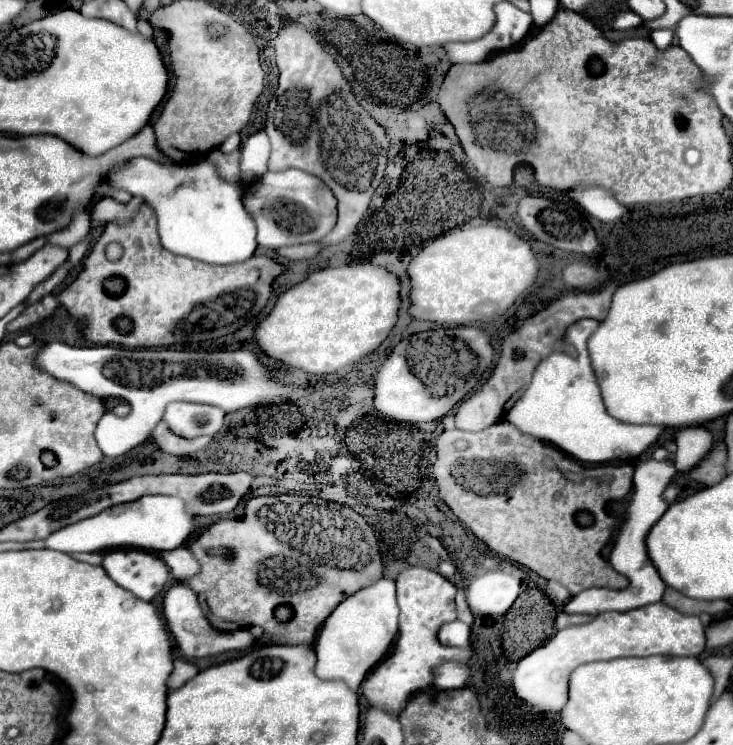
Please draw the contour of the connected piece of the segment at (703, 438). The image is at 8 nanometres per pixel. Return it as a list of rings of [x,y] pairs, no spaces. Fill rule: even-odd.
[[[684,427],[676,433],[676,443],[680,447],[680,465],[676,469],[680,473],[692,471],[692,467],[700,465],[700,459],[712,451],[712,433],[706,427]]]

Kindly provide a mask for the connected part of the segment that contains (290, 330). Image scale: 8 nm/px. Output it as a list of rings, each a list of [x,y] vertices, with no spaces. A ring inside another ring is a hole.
[[[354,263],[316,271],[278,297],[274,309],[256,325],[252,341],[264,355],[276,359],[290,369],[300,369],[310,375],[334,373],[372,353],[388,337],[388,333],[398,321],[398,291],[400,281],[386,269],[370,263]]]

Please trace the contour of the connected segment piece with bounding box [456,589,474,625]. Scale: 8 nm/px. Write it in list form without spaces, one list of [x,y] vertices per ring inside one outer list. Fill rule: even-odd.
[[[462,589],[456,595],[456,609],[458,609],[458,619],[464,621],[464,623],[468,623],[468,625],[472,625],[474,617],[472,617],[472,611],[470,611],[470,607],[466,603],[466,597],[464,597],[464,591]]]

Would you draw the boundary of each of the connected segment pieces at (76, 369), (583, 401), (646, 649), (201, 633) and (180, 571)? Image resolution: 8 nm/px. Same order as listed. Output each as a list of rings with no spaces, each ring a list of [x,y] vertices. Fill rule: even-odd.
[[[44,343],[34,365],[58,381],[66,381],[76,389],[96,397],[116,397],[130,403],[132,413],[126,417],[104,415],[96,427],[98,447],[106,457],[120,457],[144,443],[162,411],[172,401],[206,403],[224,409],[226,413],[254,407],[276,397],[288,397],[296,387],[276,383],[266,367],[258,361],[254,351],[172,351],[172,349],[122,349],[112,345],[70,347],[64,343]],[[120,365],[120,367],[116,367]],[[182,365],[182,369],[178,367]]]
[[[580,319],[576,323],[572,323],[566,333],[564,333],[564,343],[576,349],[576,357],[568,357],[566,351],[554,351],[550,353],[546,359],[540,361],[540,365],[536,367],[536,373],[532,377],[530,387],[526,389],[526,393],[514,403],[514,407],[506,413],[506,421],[514,423],[522,433],[534,435],[546,443],[556,445],[558,449],[562,449],[566,455],[574,457],[576,461],[582,463],[608,463],[614,459],[628,459],[628,457],[638,457],[660,433],[662,427],[654,427],[654,425],[628,425],[628,423],[620,423],[614,417],[610,417],[604,409],[602,397],[600,397],[600,389],[596,383],[596,375],[590,367],[590,359],[588,359],[588,349],[586,349],[586,341],[588,335],[592,335],[596,331],[600,323],[596,319]]]
[[[652,603],[626,613],[600,613],[590,623],[572,625],[558,631],[546,645],[528,653],[512,675],[512,687],[528,709],[538,713],[558,713],[568,701],[568,677],[584,663],[610,661],[618,657],[698,657],[704,651],[704,625],[696,615],[684,615],[664,603]]]
[[[182,583],[174,585],[172,589],[168,589],[166,597],[164,597],[164,617],[168,621],[168,629],[170,633],[174,635],[176,639],[176,645],[178,649],[182,651],[182,655],[186,659],[194,659],[194,657],[208,657],[208,655],[216,655],[216,653],[222,653],[222,651],[230,651],[230,649],[246,649],[254,643],[254,635],[246,629],[242,631],[228,631],[228,633],[222,633],[222,631],[216,631],[208,619],[204,617],[198,601],[196,601],[196,593],[188,587],[184,587]]]
[[[186,547],[164,551],[162,559],[170,567],[174,579],[178,579],[178,581],[184,581],[184,579],[188,579],[188,577],[192,577],[192,575],[196,575],[200,571],[198,561],[192,557],[192,553]]]

